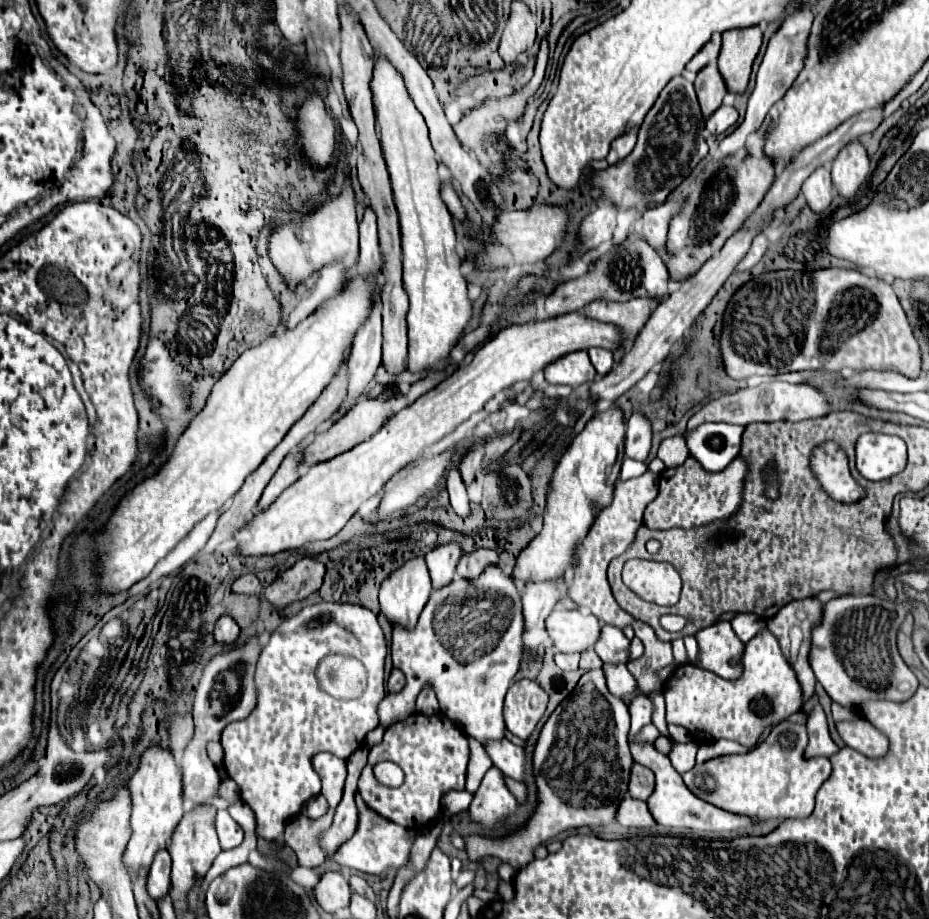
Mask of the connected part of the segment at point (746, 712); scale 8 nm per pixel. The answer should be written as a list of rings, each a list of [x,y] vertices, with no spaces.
[[[766,628],[746,644],[746,650],[744,650],[744,656],[740,662],[744,666],[744,674],[738,680],[718,678],[718,676],[714,676],[714,672],[702,670],[694,664],[676,666],[674,676],[670,676],[670,680],[666,680],[666,684],[662,688],[662,694],[666,700],[666,722],[684,726],[694,740],[702,738],[702,736],[706,740],[726,738],[726,740],[734,740],[742,746],[754,746],[766,726],[778,724],[784,718],[788,718],[790,714],[802,710],[802,688],[798,686],[796,674],[794,674],[792,666],[786,662],[778,640],[774,636],[770,636],[770,632]]]

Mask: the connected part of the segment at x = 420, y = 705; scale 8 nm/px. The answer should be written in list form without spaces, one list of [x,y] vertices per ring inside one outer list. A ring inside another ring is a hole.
[[[424,688],[416,699],[416,712],[422,712],[426,716],[432,716],[434,712],[438,712],[438,700],[436,694],[430,688]]]

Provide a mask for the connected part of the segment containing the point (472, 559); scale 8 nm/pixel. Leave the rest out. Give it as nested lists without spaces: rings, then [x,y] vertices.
[[[478,548],[474,552],[468,552],[468,554],[462,554],[460,560],[458,560],[458,566],[456,566],[456,574],[462,576],[462,578],[476,578],[480,576],[480,572],[488,566],[488,564],[498,564],[500,558],[494,550],[488,550],[488,548]]]

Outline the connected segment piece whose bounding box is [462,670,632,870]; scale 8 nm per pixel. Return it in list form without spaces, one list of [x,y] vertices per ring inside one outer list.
[[[602,670],[586,672],[574,692],[558,704],[540,730],[532,754],[538,804],[524,826],[502,838],[464,836],[469,860],[495,856],[516,870],[534,860],[534,848],[550,840],[550,826],[604,826],[614,822],[618,802],[628,792],[632,754],[628,748],[630,712],[622,700],[610,696]]]

